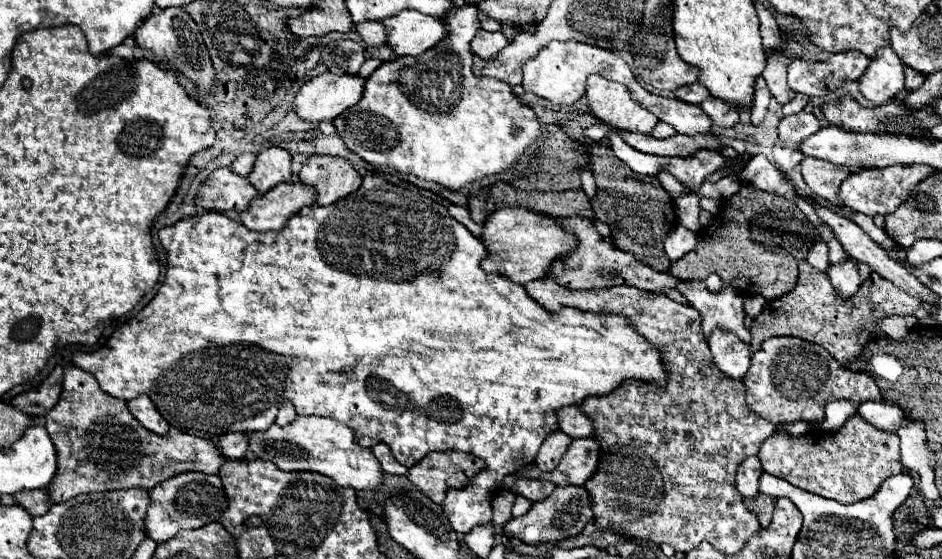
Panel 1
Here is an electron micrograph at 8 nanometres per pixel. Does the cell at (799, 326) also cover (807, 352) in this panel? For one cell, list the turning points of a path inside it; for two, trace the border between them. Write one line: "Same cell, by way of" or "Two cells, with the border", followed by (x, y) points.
Two cells, with the border (754, 352), (758, 351), (761, 345), (771, 337), (795, 336), (800, 338), (800, 340), (816, 343), (824, 347), (840, 363), (840, 366), (845, 366)

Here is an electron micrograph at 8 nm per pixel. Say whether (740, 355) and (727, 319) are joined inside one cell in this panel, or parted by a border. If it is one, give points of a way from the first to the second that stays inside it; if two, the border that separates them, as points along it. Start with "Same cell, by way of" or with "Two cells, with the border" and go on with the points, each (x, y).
Two cells, with the border (707, 337), (709, 337), (709, 333), (713, 329), (720, 327), (720, 329), (736, 333), (746, 345), (750, 345)

